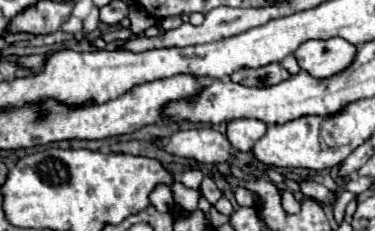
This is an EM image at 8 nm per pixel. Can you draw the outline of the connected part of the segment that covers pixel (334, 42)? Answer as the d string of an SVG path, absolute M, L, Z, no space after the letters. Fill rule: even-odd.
M338 37L328 41L306 41L294 53L298 65L316 79L328 79L332 75L342 73L350 67L354 55L356 47L352 43L346 43L346 39Z

